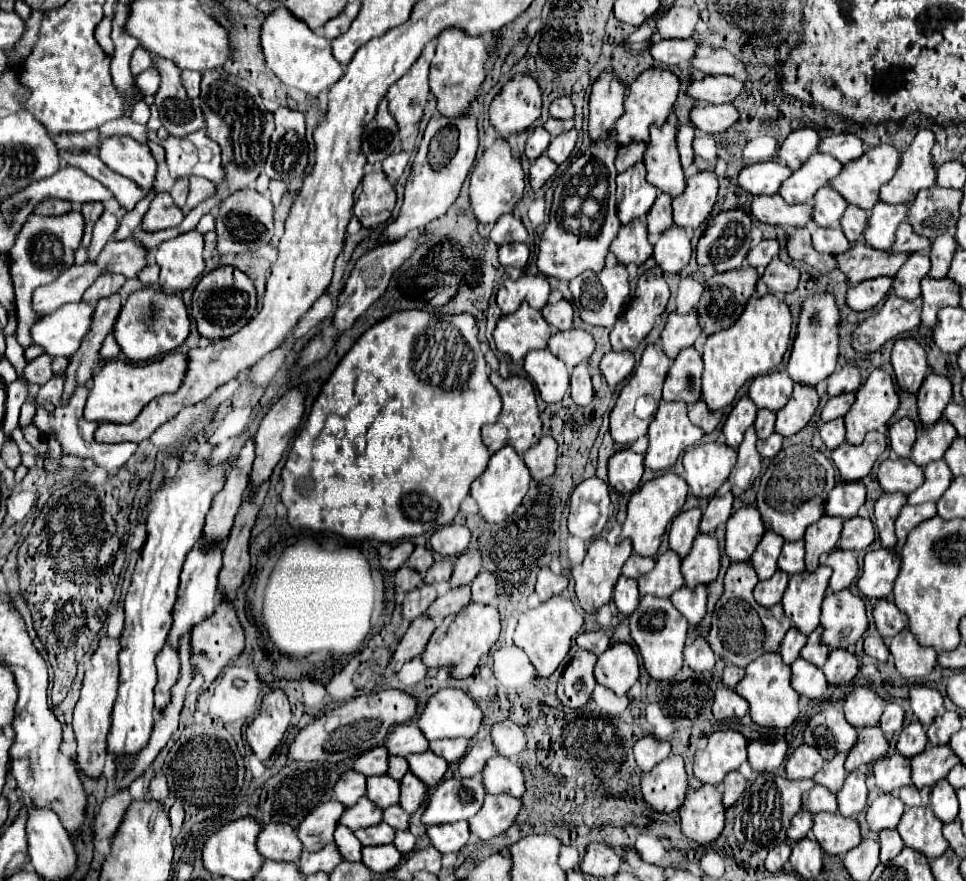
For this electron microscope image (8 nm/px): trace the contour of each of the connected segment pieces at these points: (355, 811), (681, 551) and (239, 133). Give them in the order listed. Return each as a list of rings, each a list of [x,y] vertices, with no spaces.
[[[362,796],[352,808],[348,808],[338,824],[344,824],[346,828],[350,828],[352,832],[358,830],[358,828],[368,828],[368,826],[374,826],[378,824],[382,818],[380,818],[382,810],[378,806],[372,806],[372,802],[368,802],[366,796]]]
[[[692,508],[682,512],[678,518],[674,518],[672,526],[670,526],[670,550],[674,550],[680,558],[684,558],[690,548],[692,542],[698,534],[698,524],[700,524],[700,508]]]
[[[210,70],[210,72],[202,74],[200,98],[210,108],[210,112],[206,114],[206,126],[208,126],[206,130],[208,130],[208,138],[218,142],[220,148],[222,148],[222,166],[224,166],[226,176],[220,184],[216,184],[216,194],[202,200],[196,208],[192,208],[186,214],[186,218],[180,222],[180,226],[168,228],[168,230],[158,230],[158,232],[144,232],[144,230],[136,232],[134,238],[148,252],[156,250],[158,244],[162,244],[164,240],[170,240],[170,238],[176,238],[178,234],[194,230],[198,220],[204,214],[208,214],[214,206],[218,206],[232,192],[252,184],[264,168],[264,162],[266,162],[266,156],[268,156],[268,146],[270,146],[270,136],[272,136],[272,130],[274,130],[274,122],[272,122],[272,114],[264,108],[258,90],[250,84],[242,84],[242,78],[226,74],[224,70]]]

